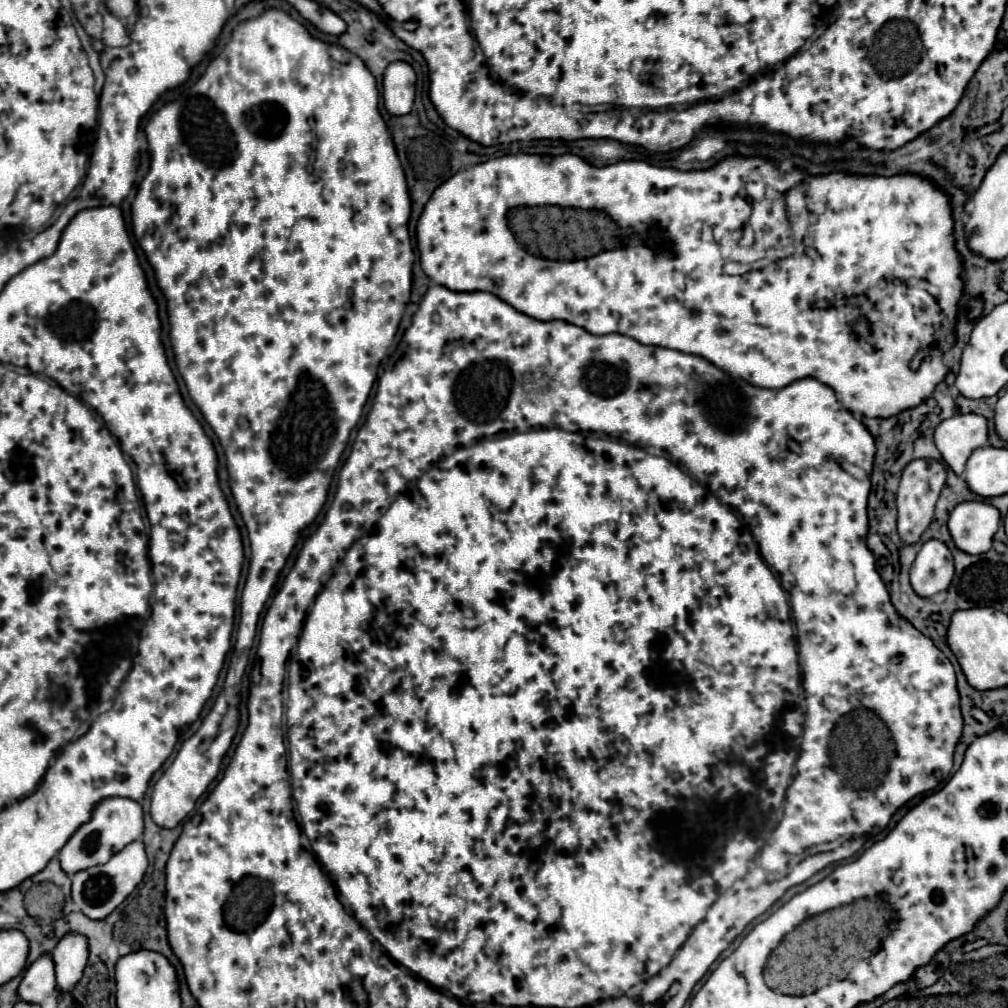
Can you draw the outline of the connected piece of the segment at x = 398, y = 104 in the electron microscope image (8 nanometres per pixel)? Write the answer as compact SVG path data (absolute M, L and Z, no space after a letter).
M393 62L383 74L383 102L389 114L403 116L415 98L415 72L405 62Z

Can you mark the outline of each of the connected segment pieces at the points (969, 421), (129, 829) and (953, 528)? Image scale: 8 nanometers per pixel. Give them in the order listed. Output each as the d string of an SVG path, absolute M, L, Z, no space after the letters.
M955 414L935 428L935 446L955 474L963 474L973 450L987 444L987 420L979 414Z
M107 798L97 804L93 810L91 822L83 824L71 840L61 848L59 862L67 876L77 874L79 870L87 870L91 866L99 866L107 862L113 854L123 850L127 844L139 840L143 834L143 810L141 804L131 798Z
M963 502L949 518L949 532L955 546L967 554L985 554L999 528L999 510L987 502Z

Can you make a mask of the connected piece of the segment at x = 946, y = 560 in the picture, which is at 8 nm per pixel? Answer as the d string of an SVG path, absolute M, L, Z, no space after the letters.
M929 540L919 550L911 566L911 586L921 598L929 598L941 590L947 590L955 568L949 548L939 540Z

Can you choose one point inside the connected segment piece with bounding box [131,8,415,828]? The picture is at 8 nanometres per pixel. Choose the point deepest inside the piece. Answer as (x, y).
(274, 212)

